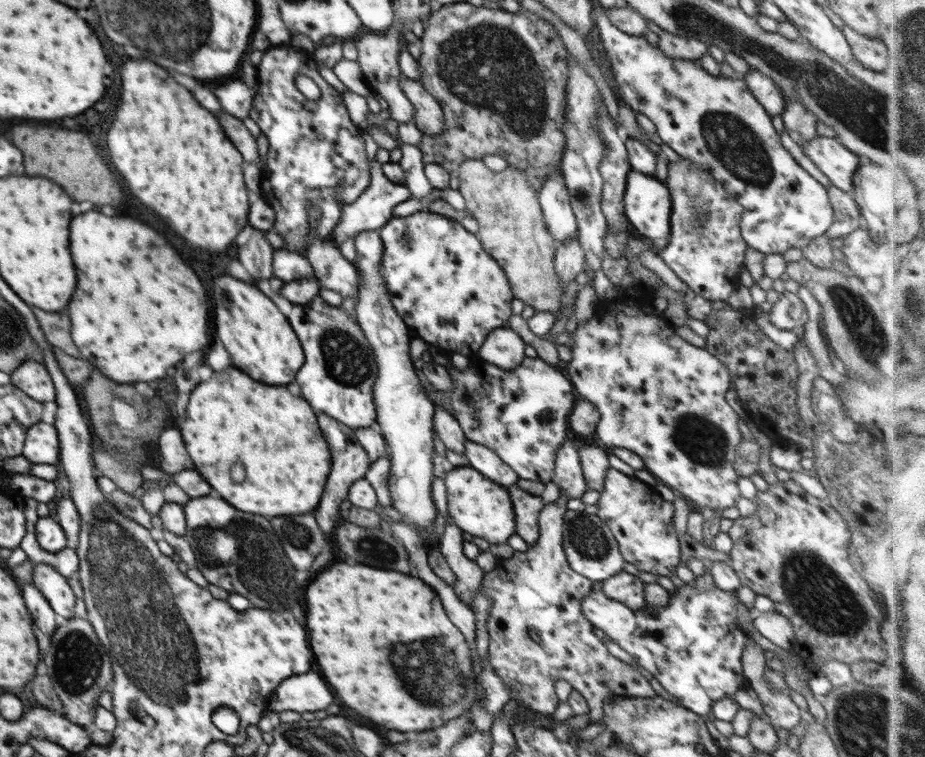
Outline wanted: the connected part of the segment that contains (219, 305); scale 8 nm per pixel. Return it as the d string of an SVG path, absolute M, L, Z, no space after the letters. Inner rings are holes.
M232 276L216 278L212 292L216 306L216 334L224 342L232 364L254 380L272 386L292 382L304 364L304 351L287 317L280 313L272 300L258 288Z

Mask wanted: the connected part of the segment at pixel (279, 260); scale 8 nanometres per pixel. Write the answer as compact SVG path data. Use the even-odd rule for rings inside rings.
M276 248L272 258L273 276L284 283L300 279L316 279L311 262L289 248Z

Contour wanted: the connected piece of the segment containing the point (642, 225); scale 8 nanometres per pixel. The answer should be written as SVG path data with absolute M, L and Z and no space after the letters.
M631 170L623 196L625 214L635 231L658 241L671 235L669 188L654 176Z

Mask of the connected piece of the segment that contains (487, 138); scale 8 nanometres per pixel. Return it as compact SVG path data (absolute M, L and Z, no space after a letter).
M453 3L444 5L436 12L432 12L429 18L429 26L425 29L423 36L419 42L421 44L421 56L418 59L418 64L421 70L421 83L429 93L439 101L443 107L445 119L444 130L439 135L430 136L422 133L422 138L418 144L415 144L422 153L422 162L424 164L438 164L456 174L456 170L460 164L468 158L474 160L482 160L486 154L494 154L501 156L506 160L507 164L515 165L525 173L525 176L530 179L529 185L538 192L545 183L550 172L561 172L561 160L565 148L567 147L567 136L564 134L564 121L566 121L567 107L567 78L569 77L569 66L567 58L570 56L564 40L560 37L550 22L544 21L542 17L538 17L536 13L526 11L524 9L516 14L511 14L503 9L493 10L492 8L472 6L468 3Z

